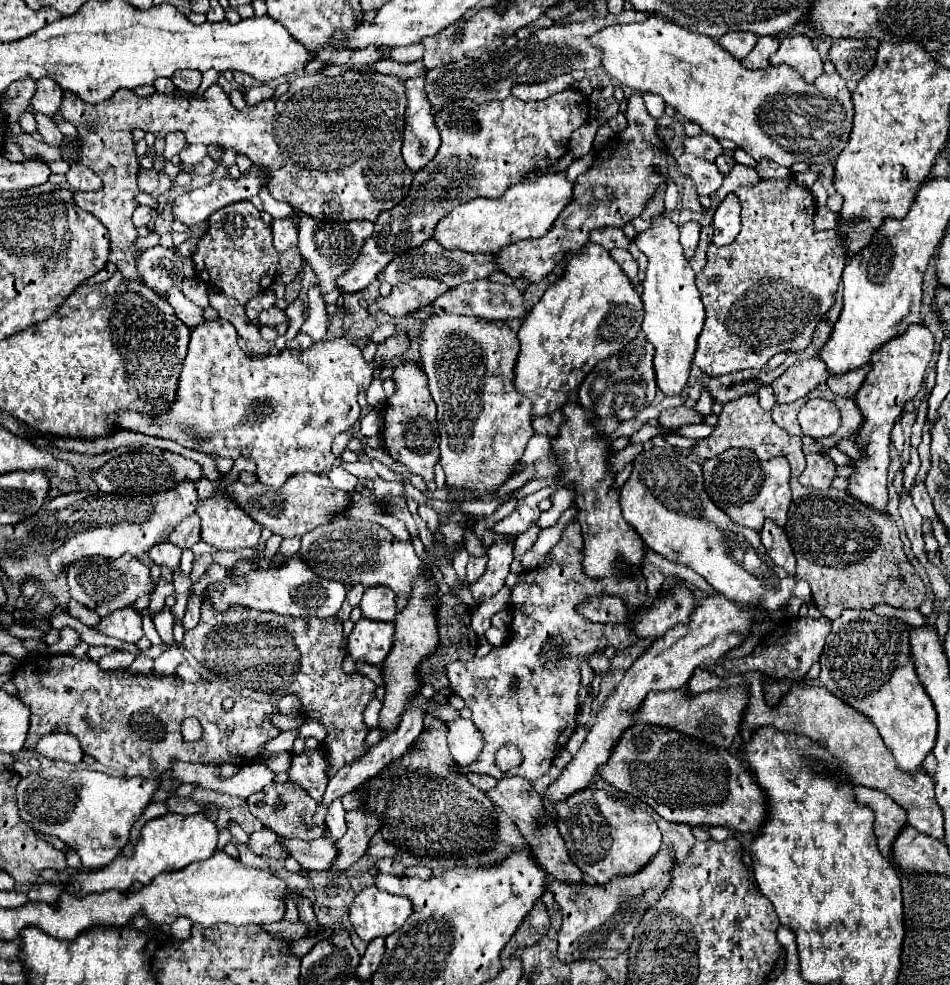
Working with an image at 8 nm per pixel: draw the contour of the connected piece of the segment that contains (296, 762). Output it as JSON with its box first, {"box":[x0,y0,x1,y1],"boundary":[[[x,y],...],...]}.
{"box":[288,749,326,825],"boundary":[[[304,749],[302,753],[292,757],[292,765],[288,769],[288,783],[294,787],[304,789],[314,801],[318,801],[318,811],[316,811],[316,821],[318,825],[324,825],[324,815],[326,809],[320,807],[322,793],[326,789],[326,759],[324,759],[324,749]]]}

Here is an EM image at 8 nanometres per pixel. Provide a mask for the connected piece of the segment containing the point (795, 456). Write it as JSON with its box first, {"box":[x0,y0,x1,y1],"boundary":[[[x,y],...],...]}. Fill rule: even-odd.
{"box":[690,393,806,477],"boundary":[[[746,393],[734,401],[728,401],[722,405],[722,413],[718,415],[718,423],[714,427],[714,431],[706,437],[696,441],[694,447],[690,447],[690,453],[698,459],[710,459],[716,457],[718,453],[726,451],[726,449],[752,449],[760,459],[770,459],[776,455],[782,455],[788,459],[790,469],[792,469],[792,477],[798,477],[806,465],[804,455],[802,455],[802,441],[798,437],[788,435],[782,427],[778,427],[772,417],[770,411],[762,409],[758,403],[758,393]]]}

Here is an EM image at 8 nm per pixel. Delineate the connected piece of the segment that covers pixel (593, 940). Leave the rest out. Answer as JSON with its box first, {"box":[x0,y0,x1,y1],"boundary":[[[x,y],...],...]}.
{"box":[550,847,674,963],"boundary":[[[662,847],[650,863],[646,863],[638,873],[612,877],[606,885],[576,885],[550,879],[550,891],[562,909],[562,929],[558,931],[558,957],[564,963],[576,959],[608,959],[616,957],[628,949],[634,937],[634,929],[642,921],[642,915],[662,897],[670,887],[674,867],[674,849]]]}

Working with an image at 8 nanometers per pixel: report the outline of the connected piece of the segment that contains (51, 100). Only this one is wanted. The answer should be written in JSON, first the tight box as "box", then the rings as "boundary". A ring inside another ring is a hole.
{"box":[30,79,62,117],"boundary":[[[50,79],[36,81],[36,93],[30,99],[30,105],[36,113],[54,117],[54,113],[60,111],[60,101],[62,101],[62,89],[58,89],[56,81]]]}

